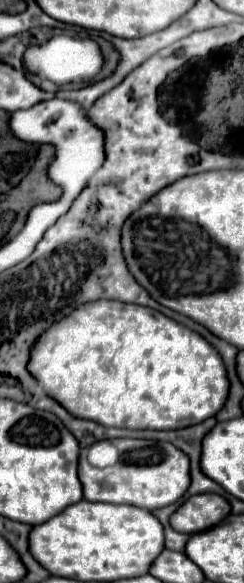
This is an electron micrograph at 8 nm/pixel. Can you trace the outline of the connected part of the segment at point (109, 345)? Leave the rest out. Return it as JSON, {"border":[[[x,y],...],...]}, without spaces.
{"border":[[[96,300],[96,302],[86,302],[78,308],[74,308],[74,312],[70,312],[70,316],[64,316],[62,320],[50,324],[32,344],[30,348],[30,362],[28,362],[28,370],[34,378],[38,378],[38,384],[42,386],[42,390],[56,402],[62,402],[62,408],[66,408],[74,418],[86,418],[86,420],[96,420],[102,426],[114,426],[114,428],[130,428],[130,430],[178,430],[178,428],[186,428],[192,424],[198,424],[210,416],[214,416],[226,402],[228,398],[228,378],[226,378],[226,370],[222,370],[222,360],[218,358],[218,354],[214,354],[214,348],[200,336],[194,334],[194,330],[186,330],[186,326],[166,318],[164,314],[160,314],[154,308],[144,308],[138,304],[126,304],[126,302],[118,302],[118,300]]]}

